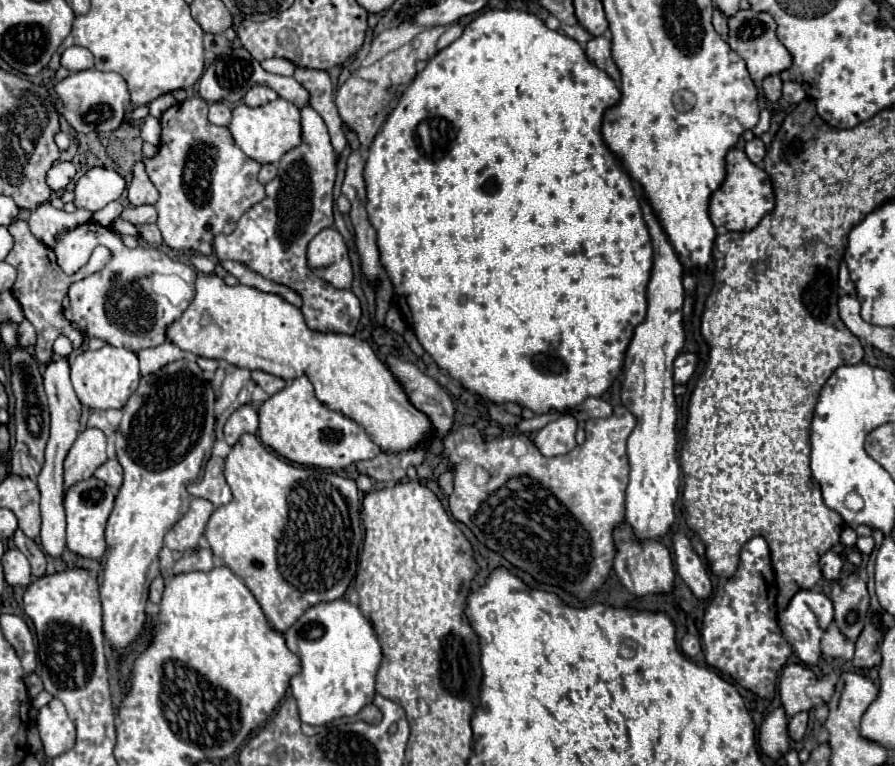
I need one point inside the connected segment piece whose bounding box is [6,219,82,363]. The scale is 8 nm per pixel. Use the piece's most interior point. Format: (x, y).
(41, 285)

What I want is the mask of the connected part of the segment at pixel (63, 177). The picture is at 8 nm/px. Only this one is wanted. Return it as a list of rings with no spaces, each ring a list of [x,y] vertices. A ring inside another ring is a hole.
[[[56,161],[56,163],[52,165],[52,169],[48,171],[48,185],[50,185],[50,189],[56,193],[56,191],[64,189],[64,187],[72,181],[74,175],[76,175],[76,169],[74,169],[72,163]]]

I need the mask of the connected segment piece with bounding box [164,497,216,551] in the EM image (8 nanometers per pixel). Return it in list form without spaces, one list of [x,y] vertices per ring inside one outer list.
[[[192,497],[188,513],[166,533],[164,545],[172,551],[194,551],[214,509],[208,499]]]

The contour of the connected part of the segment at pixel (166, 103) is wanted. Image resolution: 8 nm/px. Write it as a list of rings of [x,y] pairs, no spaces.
[[[166,93],[166,95],[160,95],[158,99],[154,99],[152,103],[150,103],[150,115],[154,115],[154,117],[160,117],[170,105],[174,105],[176,103],[176,99],[170,95],[170,93]]]

